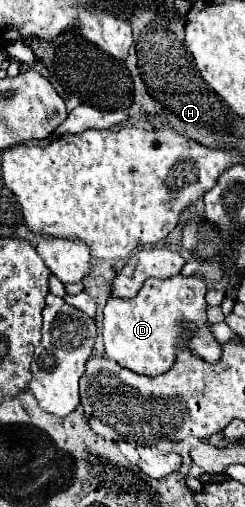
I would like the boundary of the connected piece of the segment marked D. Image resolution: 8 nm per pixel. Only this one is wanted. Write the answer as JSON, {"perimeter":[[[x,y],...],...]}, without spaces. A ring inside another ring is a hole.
{"perimeter":[[[175,275],[165,281],[147,279],[135,299],[109,297],[103,319],[105,355],[119,361],[119,365],[143,375],[159,375],[169,371],[175,363],[178,347],[183,346],[209,363],[218,361],[222,349],[211,329],[207,327],[205,293],[207,283],[203,279]],[[188,322],[194,323],[197,330],[190,341],[184,341],[182,324]]]}

